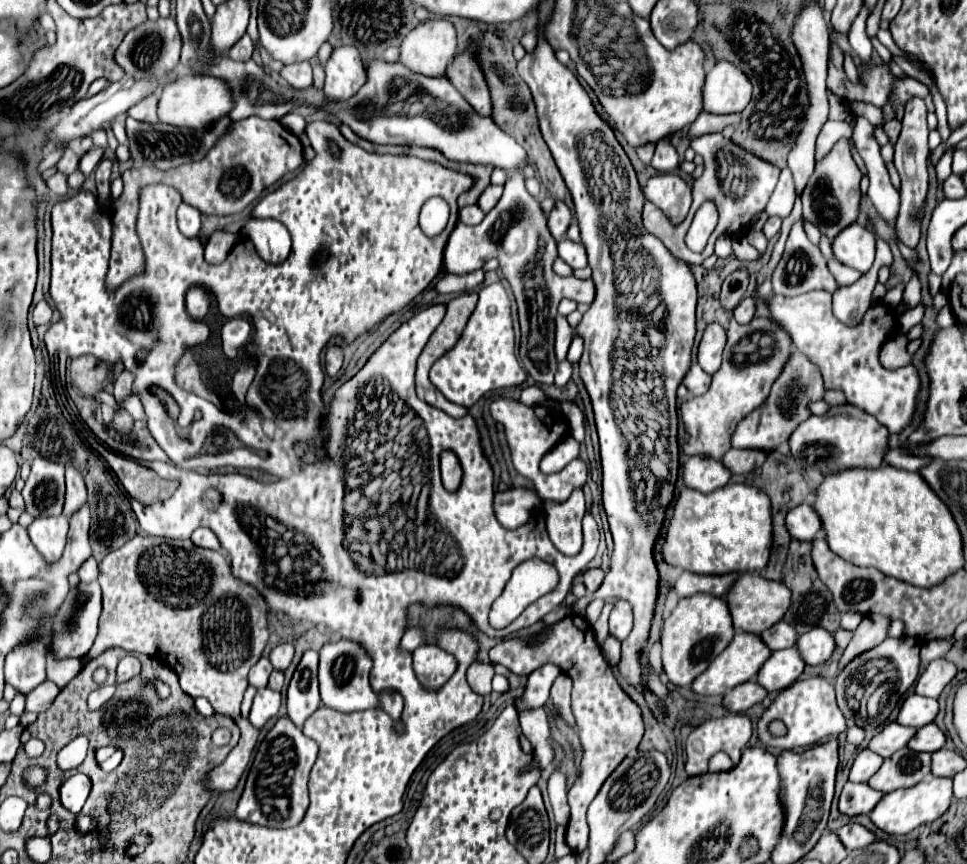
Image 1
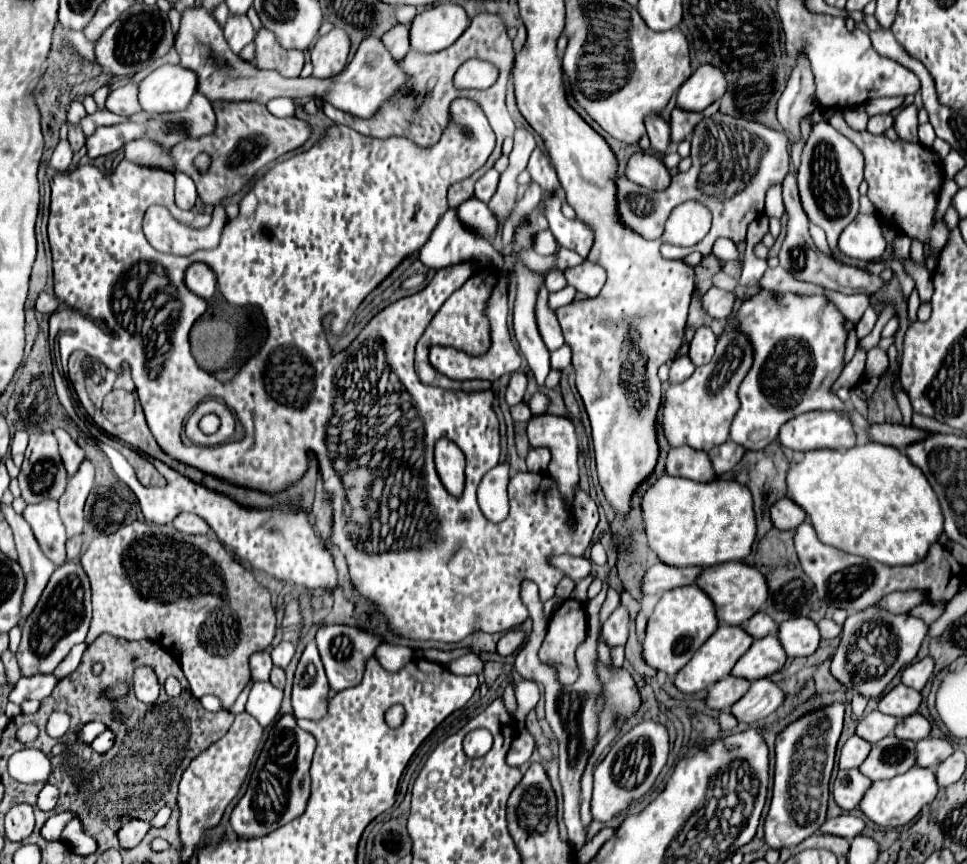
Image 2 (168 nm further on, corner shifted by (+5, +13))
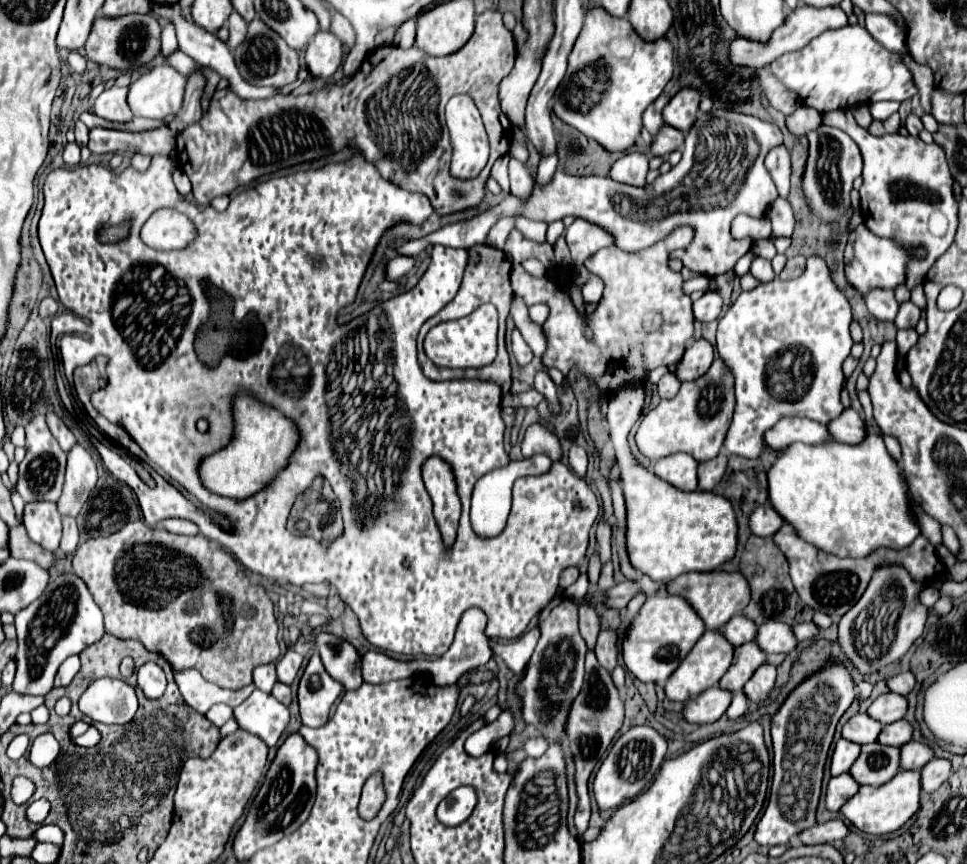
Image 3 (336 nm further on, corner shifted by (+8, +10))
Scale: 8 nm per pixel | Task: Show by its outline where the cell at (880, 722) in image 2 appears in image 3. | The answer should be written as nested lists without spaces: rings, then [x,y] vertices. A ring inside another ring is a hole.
[[[858,713],[854,715],[842,729],[842,737],[858,743],[858,745],[866,745],[866,743],[874,743],[878,739],[882,731],[882,723],[868,717],[868,713]]]

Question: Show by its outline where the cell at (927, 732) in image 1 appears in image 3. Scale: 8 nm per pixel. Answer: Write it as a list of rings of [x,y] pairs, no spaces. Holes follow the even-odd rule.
[[[902,719],[902,721],[894,721],[894,723],[890,723],[890,725],[884,725],[878,741],[880,741],[882,745],[902,747],[902,745],[906,745],[906,743],[912,741],[912,733],[914,733],[912,725],[910,725],[906,719]]]

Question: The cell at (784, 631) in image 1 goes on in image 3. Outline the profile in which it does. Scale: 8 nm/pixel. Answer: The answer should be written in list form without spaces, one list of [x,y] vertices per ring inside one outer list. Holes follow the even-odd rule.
[[[734,615],[730,623],[726,623],[722,629],[724,637],[732,643],[732,645],[744,645],[748,641],[754,641],[756,633],[758,633],[758,625],[754,621],[750,621],[744,615]]]

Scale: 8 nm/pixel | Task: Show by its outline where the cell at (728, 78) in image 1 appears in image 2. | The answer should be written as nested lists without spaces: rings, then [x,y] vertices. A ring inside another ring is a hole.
[[[699,66],[677,92],[677,108],[685,112],[703,112],[711,102],[721,98],[727,82],[719,68]]]

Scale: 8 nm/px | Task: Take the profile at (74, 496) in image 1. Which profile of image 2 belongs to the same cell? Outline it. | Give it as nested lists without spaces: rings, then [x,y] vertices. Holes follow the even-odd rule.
[[[55,428],[53,434],[59,442],[59,454],[61,454],[61,460],[67,468],[67,474],[73,476],[77,472],[77,468],[81,466],[81,462],[85,460],[85,452],[77,446],[77,442],[63,428]]]

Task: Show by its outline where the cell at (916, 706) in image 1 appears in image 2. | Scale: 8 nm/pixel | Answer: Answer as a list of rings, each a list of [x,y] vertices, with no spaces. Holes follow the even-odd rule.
[[[897,684],[889,694],[885,694],[879,700],[877,710],[903,720],[905,716],[915,714],[919,704],[921,704],[921,694],[917,690],[907,688],[905,684]]]

